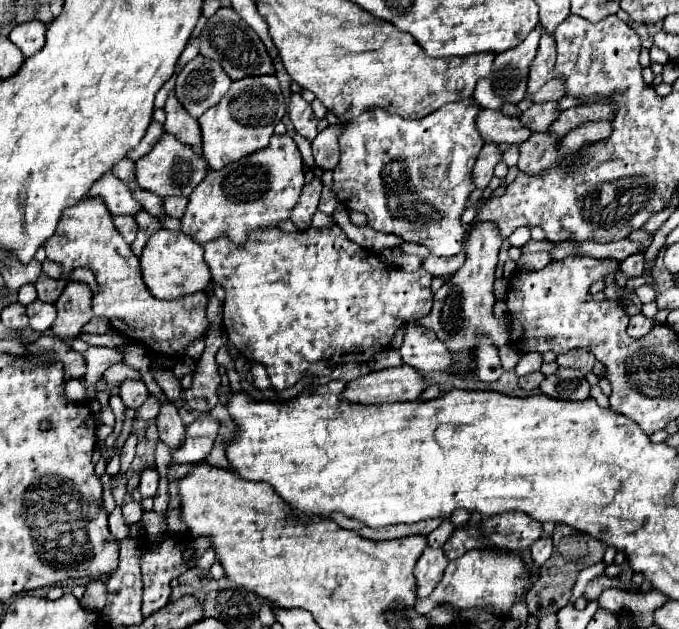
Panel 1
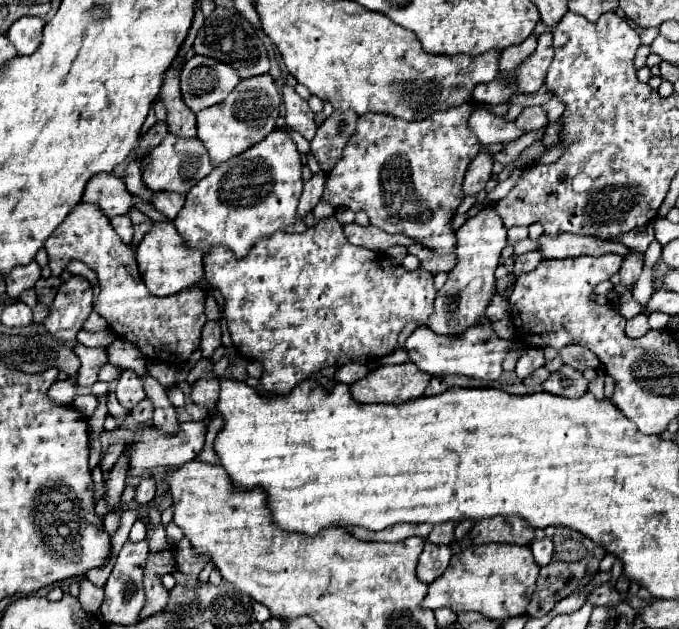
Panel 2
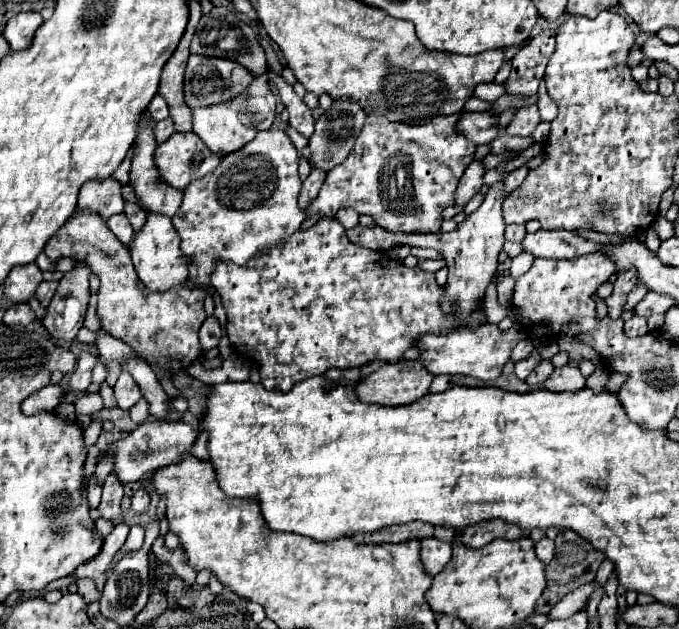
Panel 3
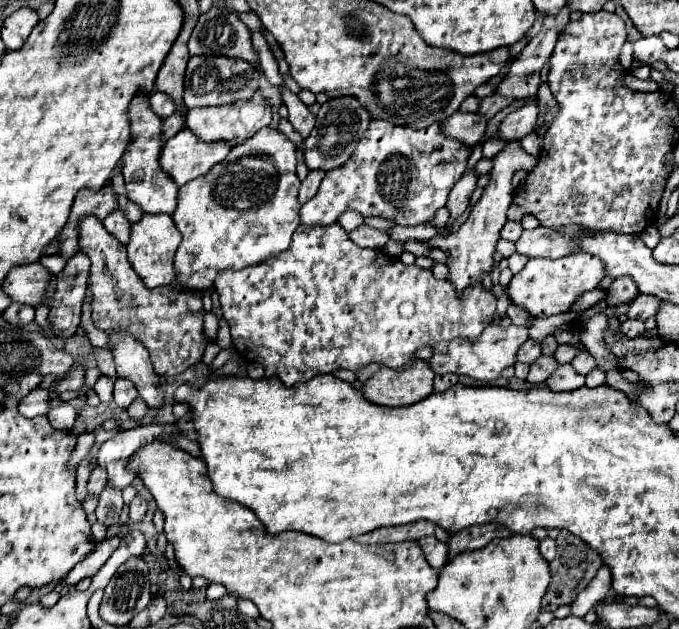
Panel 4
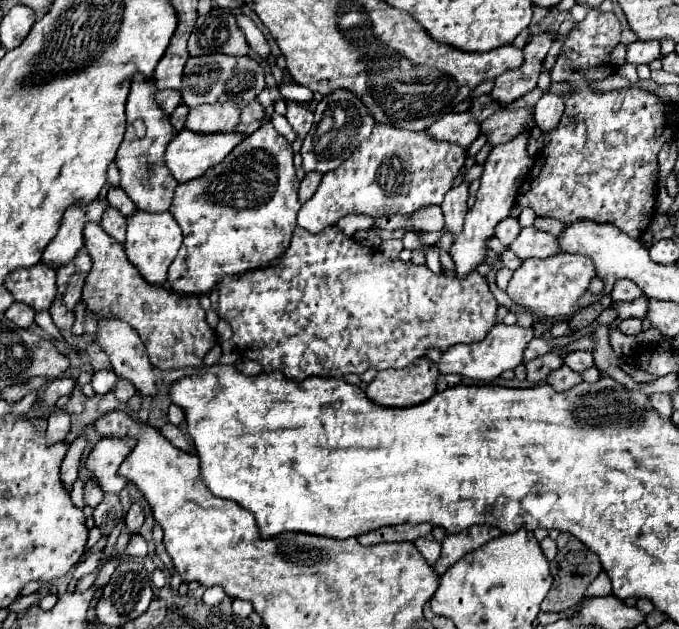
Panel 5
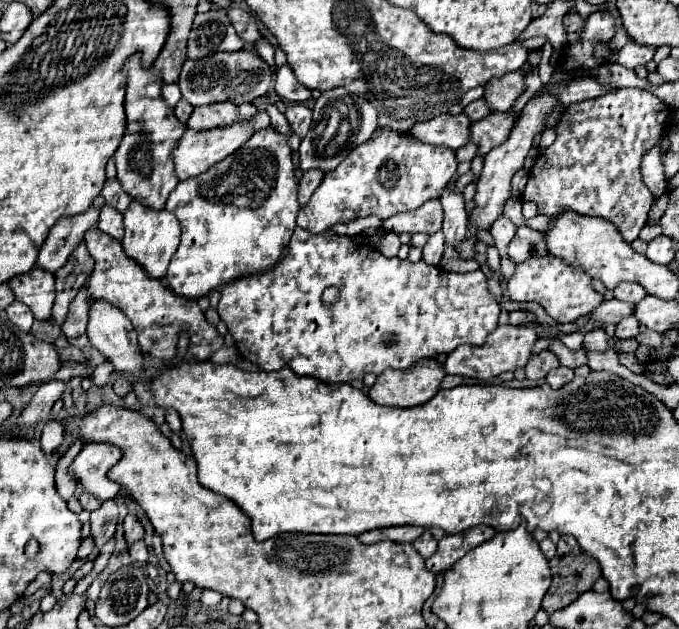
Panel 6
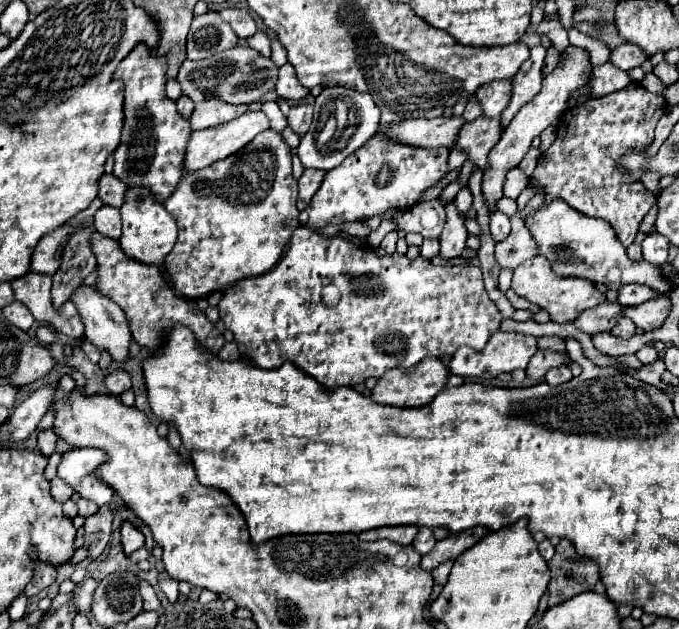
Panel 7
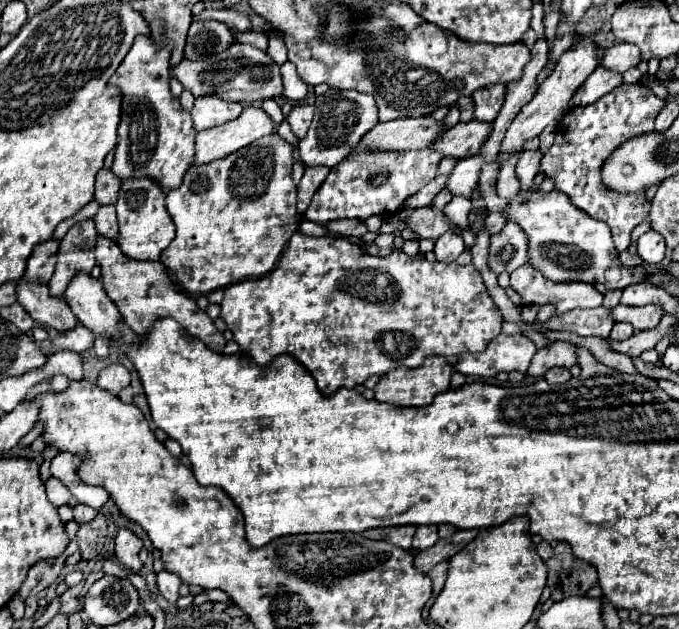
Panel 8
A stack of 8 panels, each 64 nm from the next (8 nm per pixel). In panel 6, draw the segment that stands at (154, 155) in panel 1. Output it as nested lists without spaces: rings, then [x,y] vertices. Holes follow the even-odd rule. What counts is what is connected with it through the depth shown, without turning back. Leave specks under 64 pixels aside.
[[[258,112],[250,120],[238,120],[234,126],[224,126],[224,128],[214,128],[214,130],[186,130],[186,134],[180,138],[176,150],[174,150],[174,164],[176,164],[176,174],[180,180],[186,180],[190,176],[198,176],[206,172],[210,166],[216,162],[224,160],[232,152],[236,152],[240,146],[244,146],[254,132],[270,126],[270,118],[266,112]]]

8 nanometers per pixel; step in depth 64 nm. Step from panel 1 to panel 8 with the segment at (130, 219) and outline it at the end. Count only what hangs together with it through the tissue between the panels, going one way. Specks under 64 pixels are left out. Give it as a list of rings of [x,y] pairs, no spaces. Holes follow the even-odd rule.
[[[114,204],[100,206],[98,212],[96,212],[96,216],[94,216],[94,222],[96,222],[96,230],[98,230],[100,236],[116,240],[116,236],[118,236],[118,222],[116,222]]]

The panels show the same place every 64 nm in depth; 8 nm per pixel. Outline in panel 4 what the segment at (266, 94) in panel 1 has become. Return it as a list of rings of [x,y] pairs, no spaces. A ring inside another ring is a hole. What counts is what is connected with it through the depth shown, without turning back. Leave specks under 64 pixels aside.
[[[260,92],[252,96],[252,100],[240,100],[236,104],[224,104],[224,106],[210,106],[210,108],[190,108],[186,114],[186,128],[192,130],[198,138],[204,142],[216,142],[216,140],[226,140],[236,144],[242,144],[248,140],[254,132],[258,132],[262,126],[268,126],[272,120],[270,106],[264,102]]]

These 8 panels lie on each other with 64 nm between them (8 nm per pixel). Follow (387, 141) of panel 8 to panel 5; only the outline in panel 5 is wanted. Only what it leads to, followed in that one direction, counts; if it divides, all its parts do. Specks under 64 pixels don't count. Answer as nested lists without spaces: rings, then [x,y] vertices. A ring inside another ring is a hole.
[[[450,112],[442,118],[438,118],[432,126],[426,128],[426,132],[434,138],[434,140],[442,140],[442,142],[454,142],[462,148],[468,148],[476,136],[478,136],[478,122],[472,118],[472,114],[462,112]]]

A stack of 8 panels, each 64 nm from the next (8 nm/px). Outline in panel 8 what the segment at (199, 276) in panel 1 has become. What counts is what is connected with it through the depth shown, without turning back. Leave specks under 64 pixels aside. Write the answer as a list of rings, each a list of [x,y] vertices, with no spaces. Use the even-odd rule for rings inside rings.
[[[128,178],[122,180],[118,198],[116,198],[116,214],[118,214],[118,246],[120,250],[134,260],[158,260],[160,252],[174,240],[174,222],[166,210],[166,192],[158,186],[158,182],[150,178]]]

